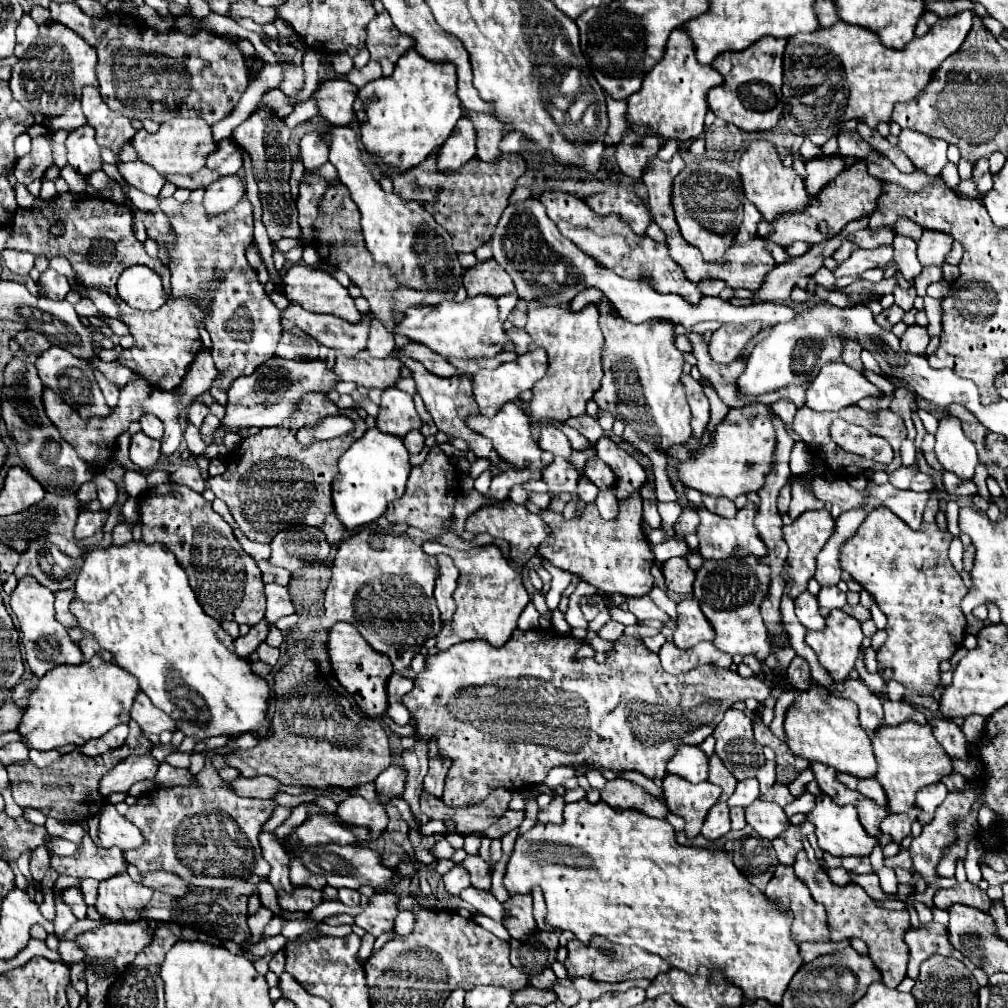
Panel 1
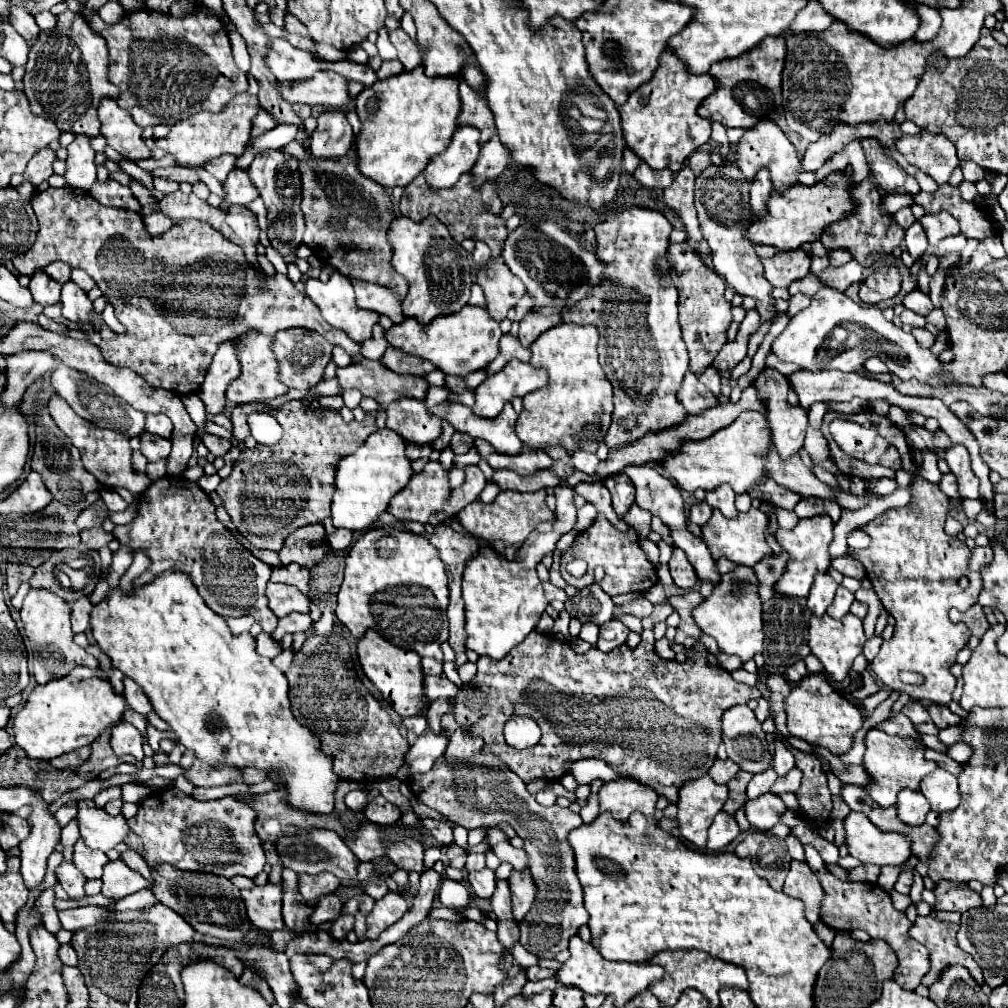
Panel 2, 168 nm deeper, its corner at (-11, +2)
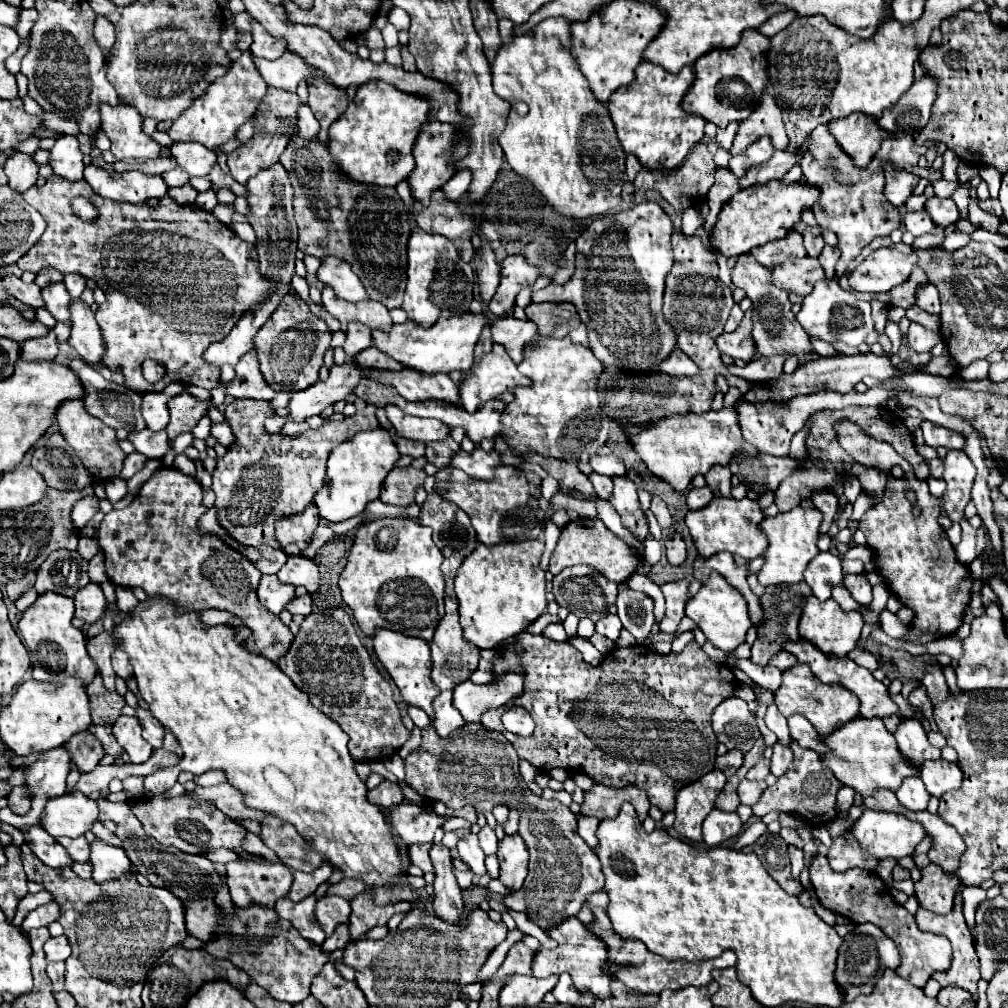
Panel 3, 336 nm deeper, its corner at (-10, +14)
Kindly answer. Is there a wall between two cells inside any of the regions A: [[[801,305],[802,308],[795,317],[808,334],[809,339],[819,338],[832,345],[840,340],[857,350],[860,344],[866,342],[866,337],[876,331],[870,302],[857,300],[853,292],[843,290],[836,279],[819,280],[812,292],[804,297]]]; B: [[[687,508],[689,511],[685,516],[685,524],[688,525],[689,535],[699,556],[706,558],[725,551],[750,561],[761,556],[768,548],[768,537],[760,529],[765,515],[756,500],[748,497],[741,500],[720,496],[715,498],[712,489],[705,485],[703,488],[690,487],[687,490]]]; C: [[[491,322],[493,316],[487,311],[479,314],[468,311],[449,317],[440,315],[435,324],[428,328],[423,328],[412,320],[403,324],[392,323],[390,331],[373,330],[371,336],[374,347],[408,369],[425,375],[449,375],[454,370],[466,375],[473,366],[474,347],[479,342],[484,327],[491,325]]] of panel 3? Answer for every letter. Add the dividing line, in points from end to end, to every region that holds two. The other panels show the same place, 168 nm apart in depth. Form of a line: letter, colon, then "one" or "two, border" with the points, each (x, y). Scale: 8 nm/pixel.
A: one
B: two, border (714, 498), (699, 509), (689, 510)
C: one

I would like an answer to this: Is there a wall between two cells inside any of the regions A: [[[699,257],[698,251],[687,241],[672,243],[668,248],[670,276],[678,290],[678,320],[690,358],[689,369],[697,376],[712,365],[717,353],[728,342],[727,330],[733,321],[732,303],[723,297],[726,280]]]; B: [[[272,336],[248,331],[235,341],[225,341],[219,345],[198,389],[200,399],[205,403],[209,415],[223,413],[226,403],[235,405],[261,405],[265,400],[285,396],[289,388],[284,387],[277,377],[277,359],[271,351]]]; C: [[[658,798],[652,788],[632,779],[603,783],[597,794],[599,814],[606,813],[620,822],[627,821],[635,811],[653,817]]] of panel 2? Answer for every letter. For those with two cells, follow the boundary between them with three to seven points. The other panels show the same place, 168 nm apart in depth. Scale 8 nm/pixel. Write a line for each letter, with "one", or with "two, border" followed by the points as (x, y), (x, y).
A: one
B: two, border (235, 341), (240, 373), (225, 392), (225, 399), (228, 402)
C: one

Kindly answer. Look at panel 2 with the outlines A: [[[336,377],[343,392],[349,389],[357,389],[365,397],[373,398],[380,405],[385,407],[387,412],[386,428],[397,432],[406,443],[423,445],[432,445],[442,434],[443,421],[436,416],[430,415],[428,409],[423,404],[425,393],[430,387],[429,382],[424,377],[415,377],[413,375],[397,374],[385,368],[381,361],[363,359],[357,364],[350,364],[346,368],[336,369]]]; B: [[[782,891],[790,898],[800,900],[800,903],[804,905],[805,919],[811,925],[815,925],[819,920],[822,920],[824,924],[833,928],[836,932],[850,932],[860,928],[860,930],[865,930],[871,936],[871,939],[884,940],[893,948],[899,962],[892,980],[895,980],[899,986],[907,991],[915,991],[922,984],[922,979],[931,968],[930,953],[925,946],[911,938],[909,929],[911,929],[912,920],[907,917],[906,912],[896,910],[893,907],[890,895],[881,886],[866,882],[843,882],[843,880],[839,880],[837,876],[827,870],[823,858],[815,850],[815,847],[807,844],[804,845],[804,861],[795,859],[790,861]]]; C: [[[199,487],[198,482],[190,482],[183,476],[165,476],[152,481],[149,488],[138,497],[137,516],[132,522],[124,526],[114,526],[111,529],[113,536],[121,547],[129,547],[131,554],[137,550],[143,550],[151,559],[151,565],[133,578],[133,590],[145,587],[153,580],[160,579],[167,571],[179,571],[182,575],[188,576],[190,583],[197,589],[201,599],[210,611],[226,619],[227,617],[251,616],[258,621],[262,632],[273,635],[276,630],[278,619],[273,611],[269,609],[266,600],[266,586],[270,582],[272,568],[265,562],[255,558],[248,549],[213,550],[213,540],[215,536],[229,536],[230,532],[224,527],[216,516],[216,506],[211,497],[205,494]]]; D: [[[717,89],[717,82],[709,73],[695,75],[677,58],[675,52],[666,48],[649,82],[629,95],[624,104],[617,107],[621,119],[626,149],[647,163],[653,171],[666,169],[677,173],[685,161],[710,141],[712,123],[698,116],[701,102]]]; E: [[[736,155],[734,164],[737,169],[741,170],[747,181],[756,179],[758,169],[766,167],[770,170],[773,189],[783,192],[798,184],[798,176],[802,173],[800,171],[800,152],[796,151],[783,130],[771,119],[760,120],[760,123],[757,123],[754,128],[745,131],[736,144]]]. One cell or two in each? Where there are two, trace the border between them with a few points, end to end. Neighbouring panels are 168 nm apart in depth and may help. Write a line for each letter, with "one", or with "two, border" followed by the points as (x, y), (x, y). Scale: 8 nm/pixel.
A: two, border (422, 403), (413, 398), (401, 398), (389, 403), (385, 408)
B: two, border (805, 861), (815, 874), (822, 889), (823, 894), (819, 908), (820, 919)
C: one
D: one
E: one

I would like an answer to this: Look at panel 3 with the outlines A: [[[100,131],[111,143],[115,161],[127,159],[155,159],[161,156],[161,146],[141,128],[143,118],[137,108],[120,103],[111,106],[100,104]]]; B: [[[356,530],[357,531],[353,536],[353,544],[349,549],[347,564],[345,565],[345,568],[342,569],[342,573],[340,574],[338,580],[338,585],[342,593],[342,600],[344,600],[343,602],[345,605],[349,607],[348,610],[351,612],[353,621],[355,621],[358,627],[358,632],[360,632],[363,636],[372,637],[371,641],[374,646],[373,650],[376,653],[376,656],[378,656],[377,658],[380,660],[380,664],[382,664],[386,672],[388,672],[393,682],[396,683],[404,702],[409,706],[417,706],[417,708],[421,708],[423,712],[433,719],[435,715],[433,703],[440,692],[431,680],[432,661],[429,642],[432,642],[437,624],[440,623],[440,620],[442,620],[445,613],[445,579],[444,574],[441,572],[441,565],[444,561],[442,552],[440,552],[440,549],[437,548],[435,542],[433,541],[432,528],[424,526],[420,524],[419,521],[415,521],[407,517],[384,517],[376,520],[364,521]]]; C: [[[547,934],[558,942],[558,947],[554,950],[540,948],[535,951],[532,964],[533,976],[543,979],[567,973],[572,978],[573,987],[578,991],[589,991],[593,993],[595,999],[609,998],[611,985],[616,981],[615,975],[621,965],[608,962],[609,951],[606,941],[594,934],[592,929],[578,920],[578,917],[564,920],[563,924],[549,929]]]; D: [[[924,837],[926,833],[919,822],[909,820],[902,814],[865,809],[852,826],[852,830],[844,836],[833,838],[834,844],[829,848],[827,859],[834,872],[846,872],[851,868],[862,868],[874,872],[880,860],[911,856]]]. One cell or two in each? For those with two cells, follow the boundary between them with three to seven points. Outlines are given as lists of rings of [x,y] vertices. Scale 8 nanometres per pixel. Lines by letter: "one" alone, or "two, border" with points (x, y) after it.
A: one
B: two, border (372, 637), (379, 627), (385, 627), (405, 635), (420, 637), (428, 643)
C: one
D: two, border (850, 831), (857, 844), (865, 852), (879, 860)

